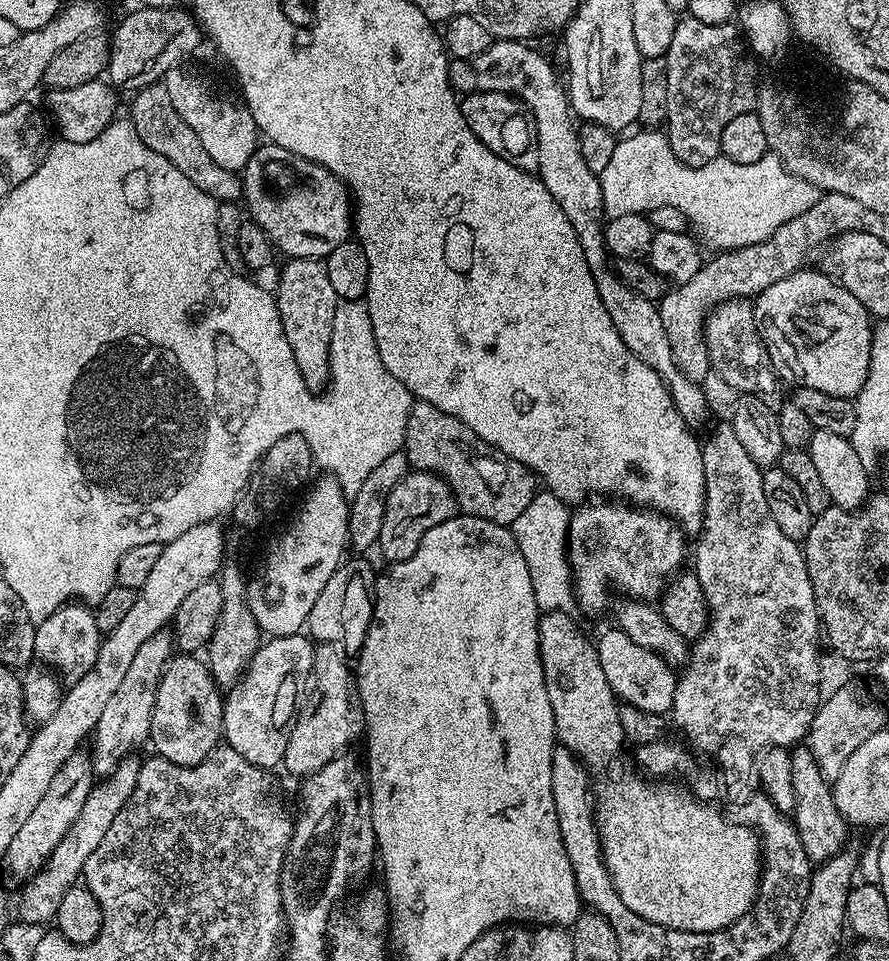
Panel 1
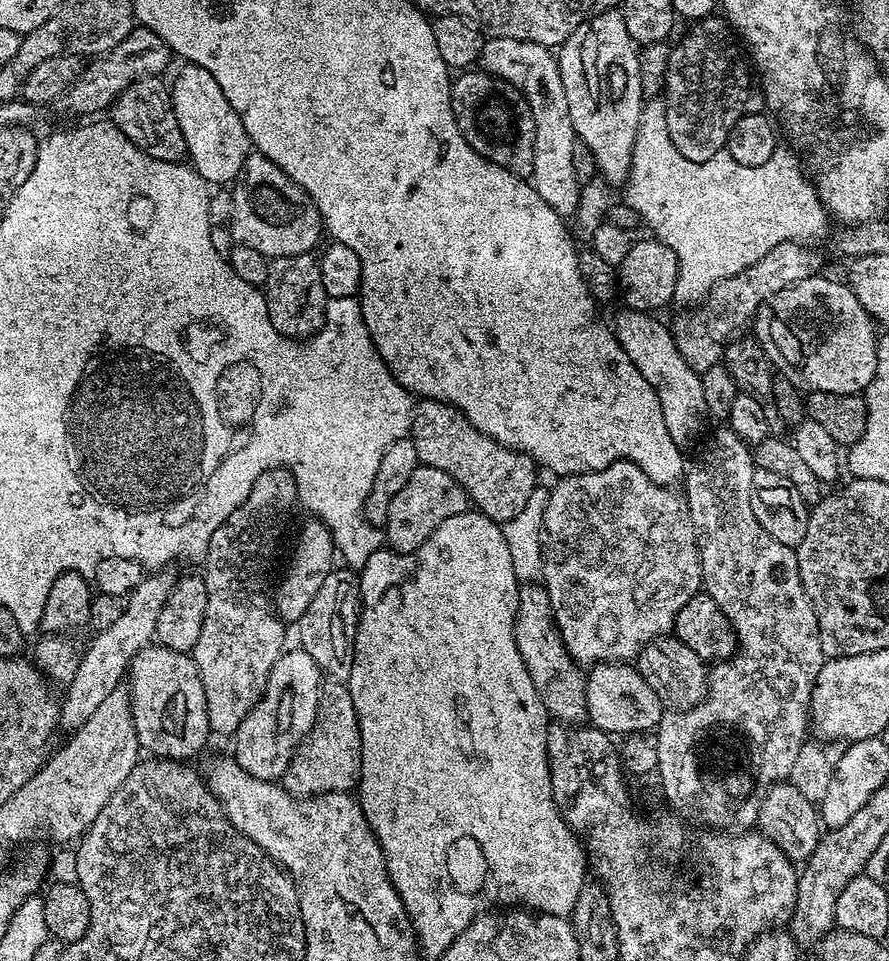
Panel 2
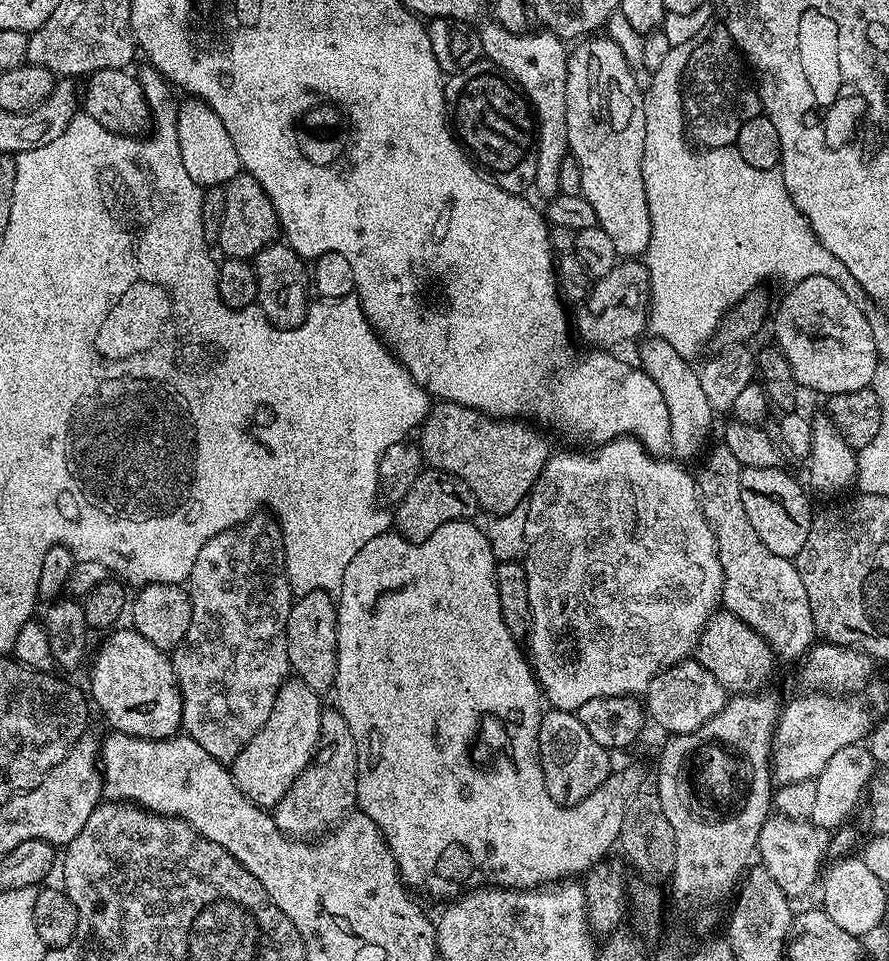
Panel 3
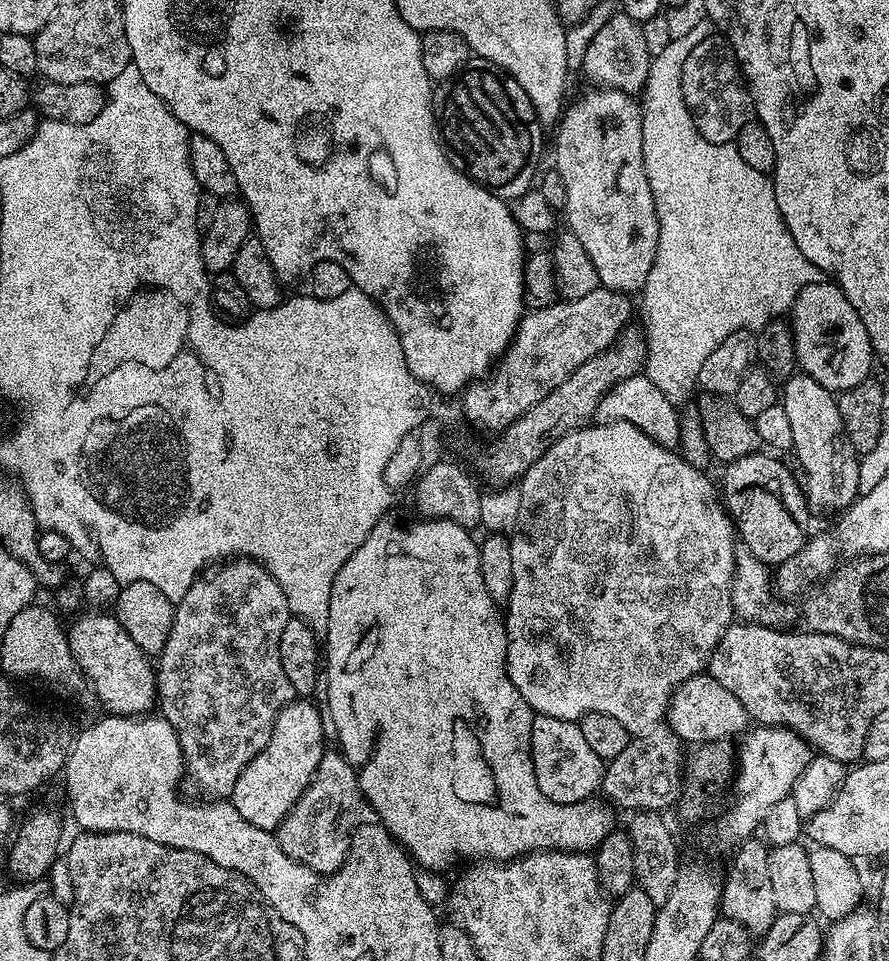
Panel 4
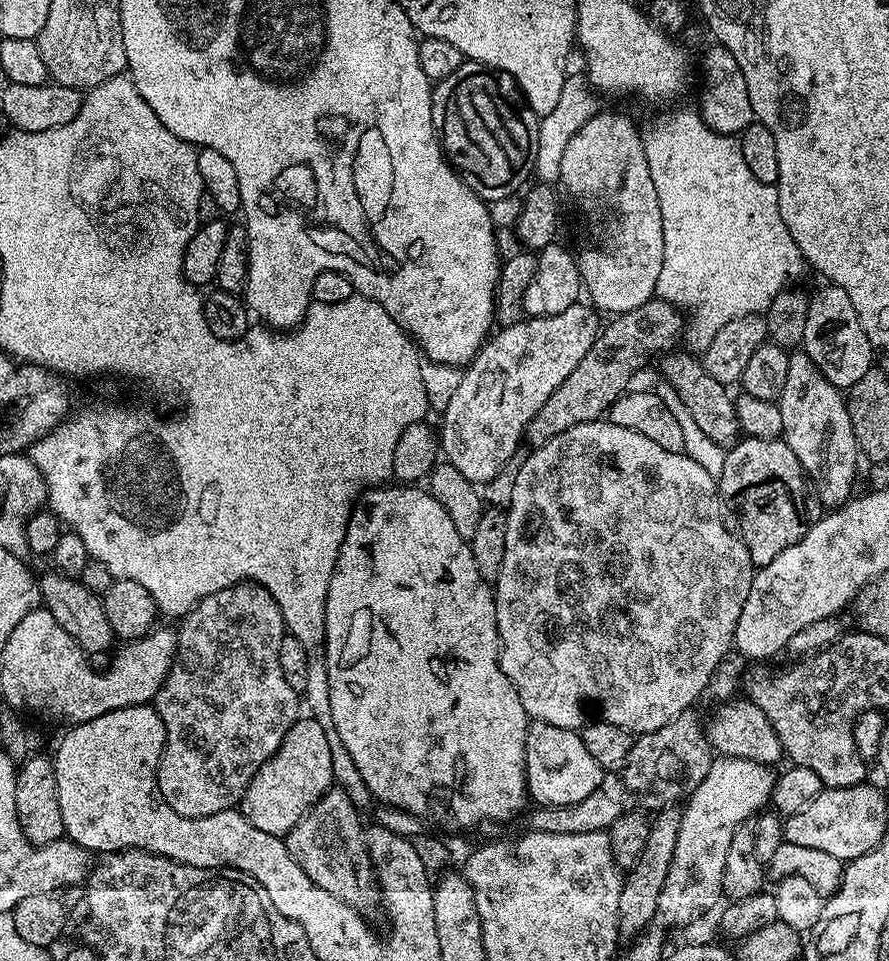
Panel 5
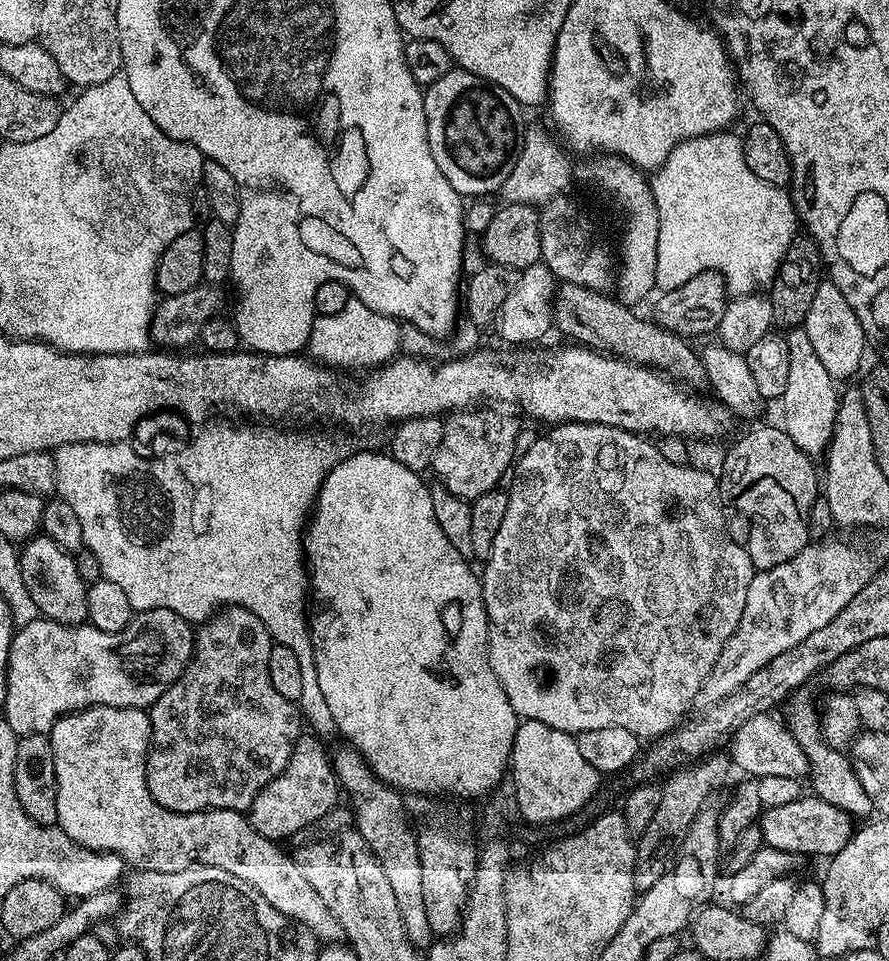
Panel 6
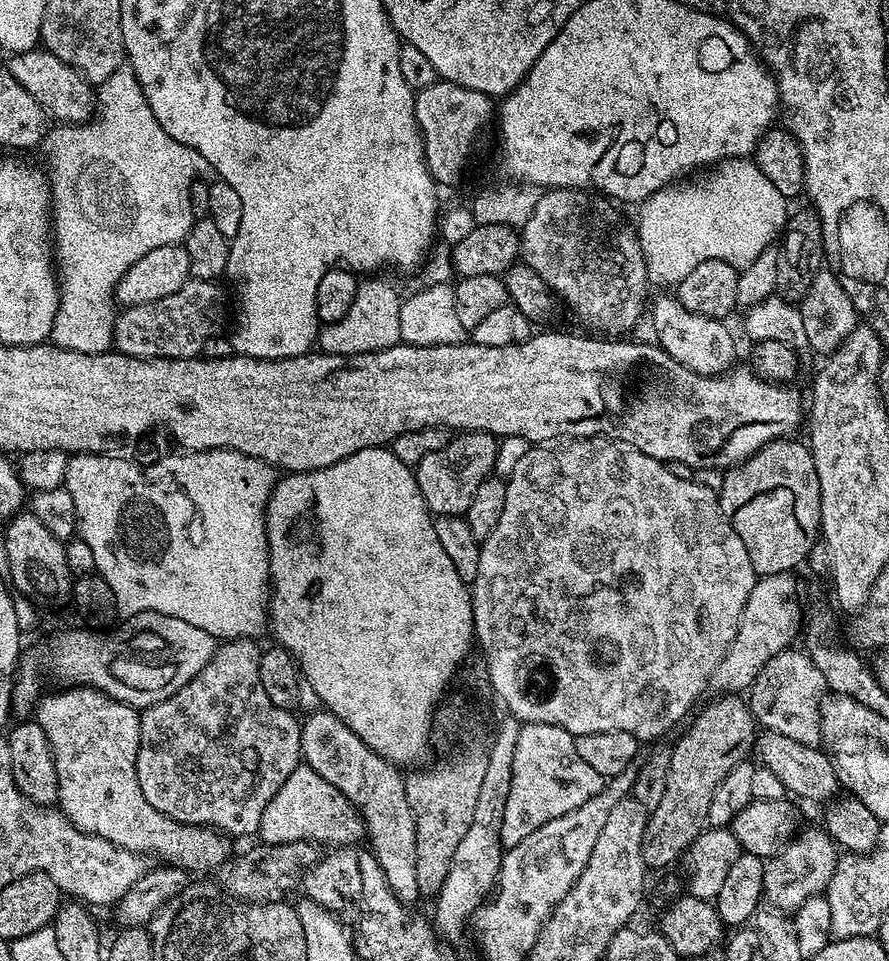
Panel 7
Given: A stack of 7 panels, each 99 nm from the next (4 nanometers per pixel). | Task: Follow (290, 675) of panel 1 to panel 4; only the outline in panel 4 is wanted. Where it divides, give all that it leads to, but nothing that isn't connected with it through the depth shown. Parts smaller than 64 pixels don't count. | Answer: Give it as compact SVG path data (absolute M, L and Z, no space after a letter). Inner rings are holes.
M296 698L287 704L274 722L270 742L266 742L264 749L249 762L246 770L238 774L230 803L238 814L242 814L242 818L246 818L246 822L250 822L250 826L258 826L267 832L279 828L286 814L290 814L294 802L298 802L306 786L310 786L318 770L318 762L322 762L322 754L326 750L324 716L312 702L308 698Z

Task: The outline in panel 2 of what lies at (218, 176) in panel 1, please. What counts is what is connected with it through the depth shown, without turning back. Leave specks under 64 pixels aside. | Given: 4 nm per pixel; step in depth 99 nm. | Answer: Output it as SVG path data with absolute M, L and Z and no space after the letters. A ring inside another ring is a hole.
M147 76L136 80L112 104L110 119L113 124L126 134L126 138L140 147L149 156L165 160L171 164L183 161L187 157L186 142L178 126L178 118L172 113L172 93L167 83L163 84L160 76Z

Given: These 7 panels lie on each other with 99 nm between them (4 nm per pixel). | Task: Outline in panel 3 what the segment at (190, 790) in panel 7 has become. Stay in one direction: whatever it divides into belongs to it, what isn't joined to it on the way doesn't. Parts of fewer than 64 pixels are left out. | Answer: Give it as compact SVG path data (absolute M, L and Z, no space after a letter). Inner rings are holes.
M259 519L244 520L236 524L230 530L222 530L222 534L214 534L202 550L198 550L198 558L194 558L194 570L190 570L186 581L186 591L192 603L192 613L190 614L190 630L186 630L186 638L182 638L180 645L171 653L174 674L178 678L180 687L180 697L182 698L182 728L206 754L213 756L215 760L220 760L224 764L231 765L232 761L242 754L246 742L266 726L266 718L270 718L270 710L274 710L274 702L278 698L278 690L289 679L290 665L288 663L288 635L286 634L286 622L290 618L290 610L294 603L294 593L292 587L288 585L288 574L284 571L284 550L285 543L283 536L280 535L279 527L272 526L268 536L263 536L259 532ZM264 556L272 563L272 569L264 568Z

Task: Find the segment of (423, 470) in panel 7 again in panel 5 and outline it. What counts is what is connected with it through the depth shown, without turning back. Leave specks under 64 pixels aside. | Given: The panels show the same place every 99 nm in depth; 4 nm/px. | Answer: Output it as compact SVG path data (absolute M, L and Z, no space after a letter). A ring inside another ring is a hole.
M577 302L577 303L571 304L571 306L569 306L569 308L567 308L566 310L562 310L562 314L550 314L549 316L534 316L531 318L522 318L521 320L519 320L517 324L503 325L503 327L499 329L500 333L498 333L499 331L497 331L495 334L489 335L487 339L485 339L484 345L481 346L481 348L478 351L476 351L476 357L474 357L474 359L472 360L469 360L466 367L463 369L461 374L461 381L458 383L458 386L455 387L454 394L451 395L450 402L447 403L446 410L442 414L441 420L444 420L444 421L441 422L440 428L438 424L438 448L439 448L439 451L442 453L443 459L447 461L447 463L452 464L454 466L454 470L458 470L458 474L462 474L463 477L465 477L469 482L477 486L483 486L485 484L488 484L489 482L492 481L493 478L495 478L498 475L501 475L501 473L503 473L505 469L507 469L504 467L506 467L507 464L511 462L512 455L514 455L515 452L519 450L520 440L522 444L522 437L525 435L525 433L527 433L528 423L534 418L534 414L538 414L538 410L542 410L542 406L546 402L546 398L550 398L550 394L554 390L558 390L558 386L562 386L562 382L566 382L566 378L570 378L570 374L574 374L574 369L577 368L578 362L582 362L582 358L586 358L586 354L590 354L590 350L594 346L594 342L596 341L597 336L600 335L602 320L599 320L599 318L601 319L595 307L589 306L587 303L584 303L584 302Z

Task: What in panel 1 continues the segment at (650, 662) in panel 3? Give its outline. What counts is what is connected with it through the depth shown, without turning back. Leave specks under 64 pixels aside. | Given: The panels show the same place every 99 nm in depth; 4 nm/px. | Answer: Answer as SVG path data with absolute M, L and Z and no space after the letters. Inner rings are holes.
M600 502L577 507L568 521L568 562L572 565L575 603L588 612L602 611L608 604L611 584L637 601L655 601L662 592L660 580L667 581L681 571L684 529L663 512L650 508L628 502L596 503Z

